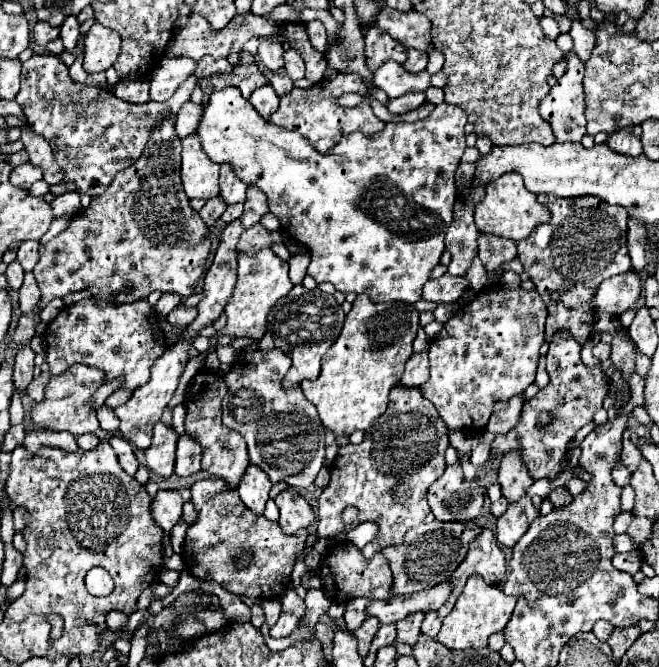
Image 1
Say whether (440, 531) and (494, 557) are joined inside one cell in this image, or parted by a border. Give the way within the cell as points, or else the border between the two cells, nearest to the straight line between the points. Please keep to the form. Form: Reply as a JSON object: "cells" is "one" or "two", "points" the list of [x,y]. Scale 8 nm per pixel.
{"cells":"two","points":[[449,581],[450,574],[466,558],[471,541],[474,541],[475,537],[478,537],[483,529]]}

